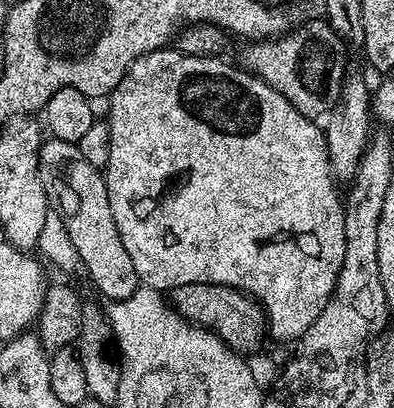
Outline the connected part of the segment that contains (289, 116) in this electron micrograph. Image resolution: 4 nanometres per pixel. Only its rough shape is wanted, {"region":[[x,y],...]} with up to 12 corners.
{"region":[[177,48],[109,94],[139,283],[324,312],[344,198],[317,121]]}

